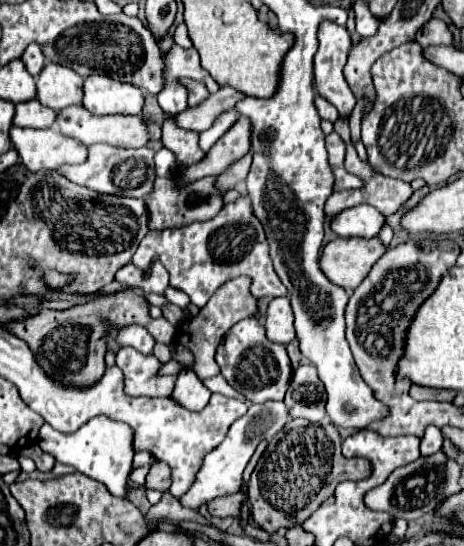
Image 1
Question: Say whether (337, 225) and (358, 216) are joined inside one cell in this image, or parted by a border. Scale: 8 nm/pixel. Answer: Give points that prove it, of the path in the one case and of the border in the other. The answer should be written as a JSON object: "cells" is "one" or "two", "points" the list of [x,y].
{"cells":"one","points":[[348,226]]}

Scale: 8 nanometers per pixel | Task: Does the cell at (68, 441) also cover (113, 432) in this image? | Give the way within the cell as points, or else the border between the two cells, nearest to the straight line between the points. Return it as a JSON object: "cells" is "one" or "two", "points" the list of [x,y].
{"cells":"one","points":[[89,437]]}

